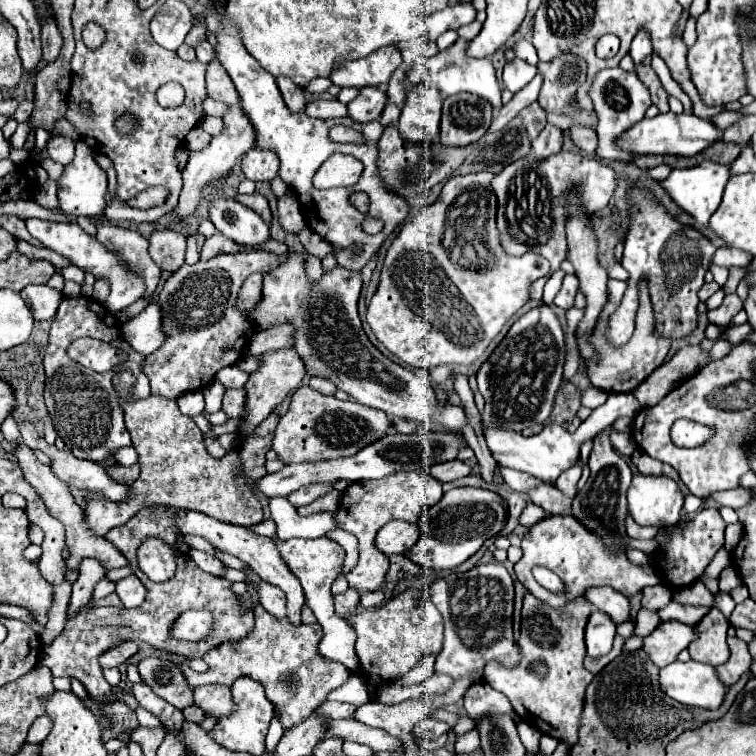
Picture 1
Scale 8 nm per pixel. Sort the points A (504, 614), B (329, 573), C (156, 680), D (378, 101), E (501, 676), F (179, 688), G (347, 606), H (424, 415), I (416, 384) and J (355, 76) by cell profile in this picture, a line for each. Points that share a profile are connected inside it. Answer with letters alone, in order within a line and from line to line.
A
B
C F
D
E
G
H I
J

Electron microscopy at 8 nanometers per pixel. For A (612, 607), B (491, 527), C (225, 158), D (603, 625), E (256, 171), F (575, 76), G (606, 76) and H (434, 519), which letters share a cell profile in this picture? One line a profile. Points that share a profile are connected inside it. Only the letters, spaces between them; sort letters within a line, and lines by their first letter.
A
B H
C
D
E
F
G

